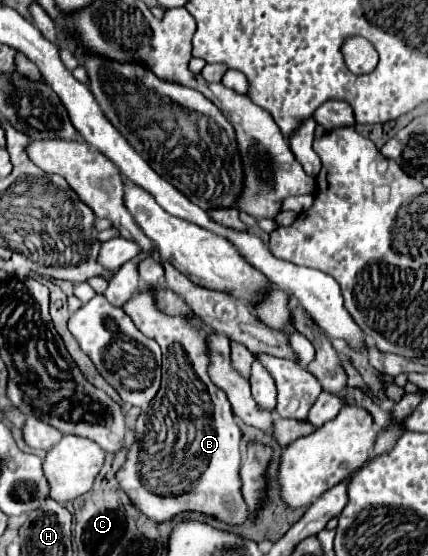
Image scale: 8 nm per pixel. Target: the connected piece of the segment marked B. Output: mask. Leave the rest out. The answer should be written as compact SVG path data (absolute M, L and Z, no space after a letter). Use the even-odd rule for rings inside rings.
M143 288L143 290L139 290L139 292L133 294L121 308L123 308L125 314L133 320L133 324L135 324L145 336L153 338L153 340L161 346L161 350L163 350L163 380L161 380L161 390L157 392L155 400L149 404L149 414L143 412L143 414L139 416L139 422L137 422L137 424L139 424L139 430L145 430L145 432L141 432L141 434L143 434L143 436L141 436L141 446L135 446L135 452L129 452L127 462L125 462L123 468L117 472L117 480L119 480L121 488L123 488L123 490L127 492L127 496L133 500L133 504L135 504L147 518L151 518L151 520L155 520L155 522L179 520L179 518L183 518L183 514L205 514L205 516L211 516L211 518L215 518L215 520L225 522L227 526L243 526L245 520L247 520L247 504L245 504L245 500L243 500L243 496L241 496L241 478L239 478L239 468L241 468L241 432L239 432L237 420L235 420L235 416L233 416L233 412L231 412L231 404L229 404L225 392L219 390L219 388L211 382L211 378L209 378L209 374L207 374L207 368L209 368L209 348L207 348L207 342L205 342L207 334L205 334L201 328L195 328L195 326L189 322L189 318L185 318L185 316L169 316L169 314L163 314L163 312L157 308L157 294L155 294L155 288Z

